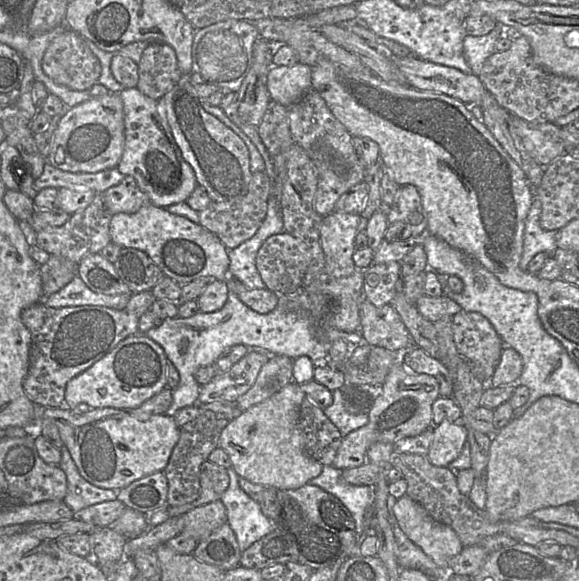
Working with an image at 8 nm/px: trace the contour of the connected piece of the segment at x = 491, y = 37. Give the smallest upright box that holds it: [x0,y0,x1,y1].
[463,25,504,76]

